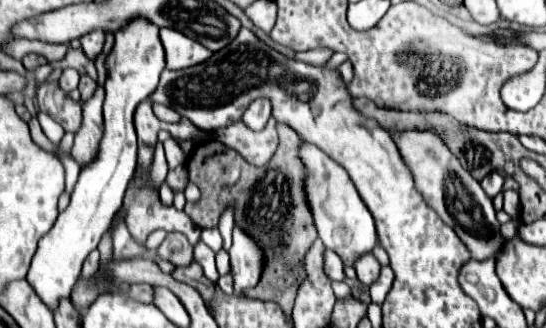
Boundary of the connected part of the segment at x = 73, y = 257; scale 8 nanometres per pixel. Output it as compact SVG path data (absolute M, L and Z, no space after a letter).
M133 19L133 23L119 29L115 33L115 45L107 55L105 67L105 133L97 147L97 155L93 163L87 163L81 169L69 207L59 213L51 231L39 241L39 249L27 273L29 285L51 311L59 307L59 299L71 295L71 289L81 275L85 257L97 247L105 231L109 231L115 213L123 205L123 195L129 187L129 181L133 179L137 167L137 135L133 113L135 107L157 89L161 71L165 69L165 51L159 39L159 27L145 19Z

